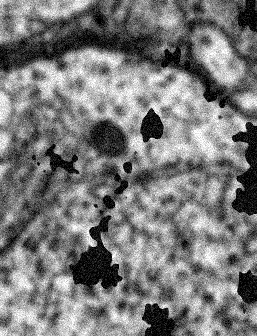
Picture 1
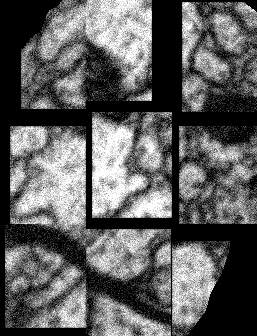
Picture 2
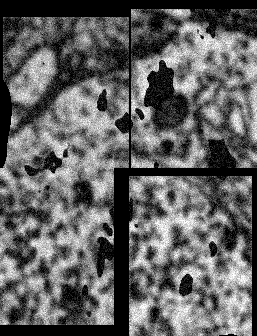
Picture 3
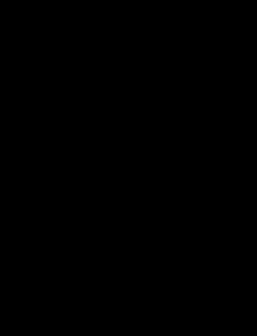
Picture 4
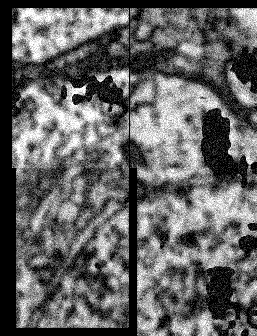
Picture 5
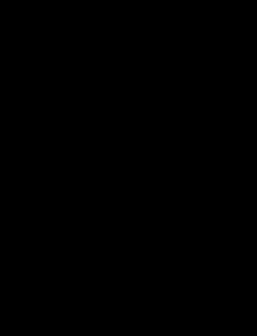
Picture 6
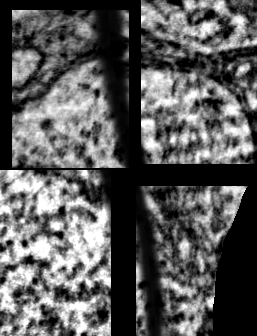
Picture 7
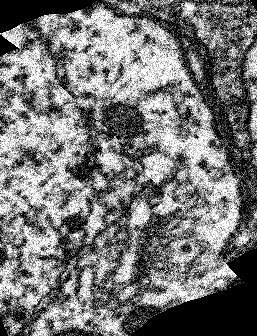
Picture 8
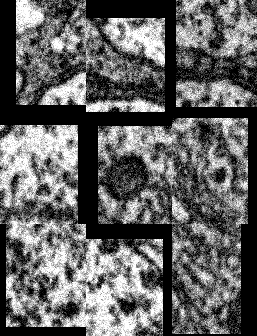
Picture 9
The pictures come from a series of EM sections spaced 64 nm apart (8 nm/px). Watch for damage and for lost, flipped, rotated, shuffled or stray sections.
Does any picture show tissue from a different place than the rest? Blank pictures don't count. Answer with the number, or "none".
2

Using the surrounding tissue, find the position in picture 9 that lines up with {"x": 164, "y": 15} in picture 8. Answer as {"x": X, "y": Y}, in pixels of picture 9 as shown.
{"x": 57, "y": 67}

